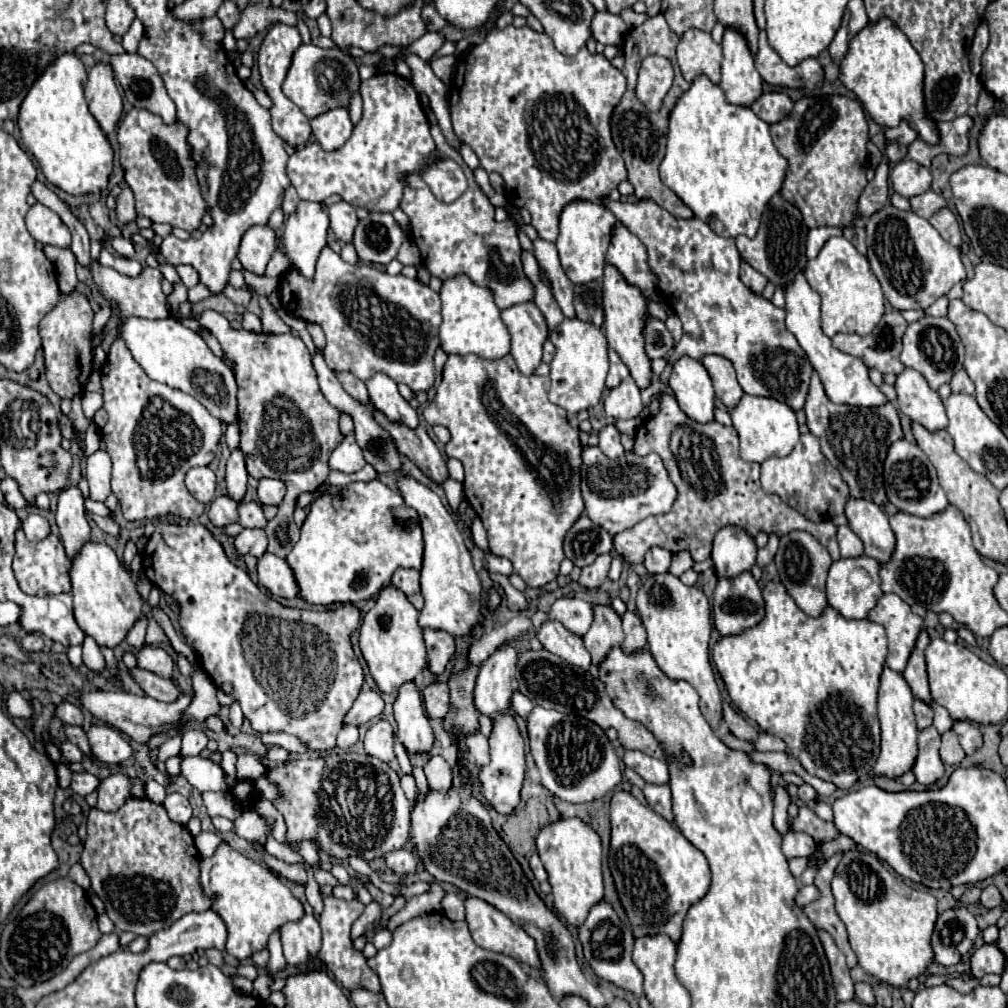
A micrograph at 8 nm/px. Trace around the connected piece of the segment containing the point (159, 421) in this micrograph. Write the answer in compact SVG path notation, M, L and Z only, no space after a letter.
M120 337L112 343L106 365L102 367L102 387L104 409L108 411L108 423L102 427L102 439L108 455L112 457L112 491L122 505L124 517L128 521L152 521L154 517L172 513L184 519L198 519L204 511L204 505L190 495L184 485L184 475L190 467L208 465L214 459L214 451L222 437L220 419L216 419L192 395L150 379L132 359Z

